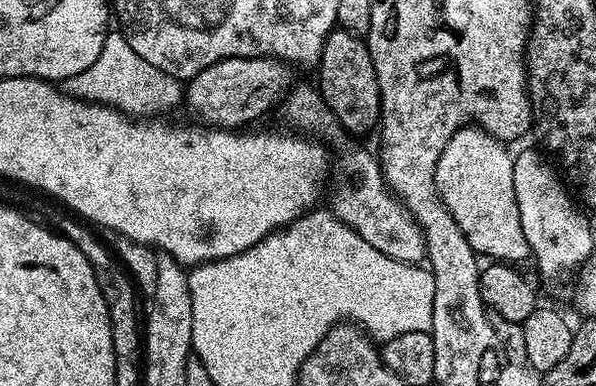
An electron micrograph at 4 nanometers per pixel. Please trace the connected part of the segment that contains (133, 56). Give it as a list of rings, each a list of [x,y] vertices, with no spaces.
[[[107,31],[104,38],[104,50],[100,50],[100,58],[88,66],[88,70],[80,70],[80,74],[68,77],[64,88],[69,95],[79,100],[92,100],[95,104],[107,104],[117,112],[131,118],[150,118],[155,114],[166,114],[169,108],[181,105],[184,100],[183,81],[162,73],[160,70],[140,58],[132,46],[128,46],[121,31]]]

